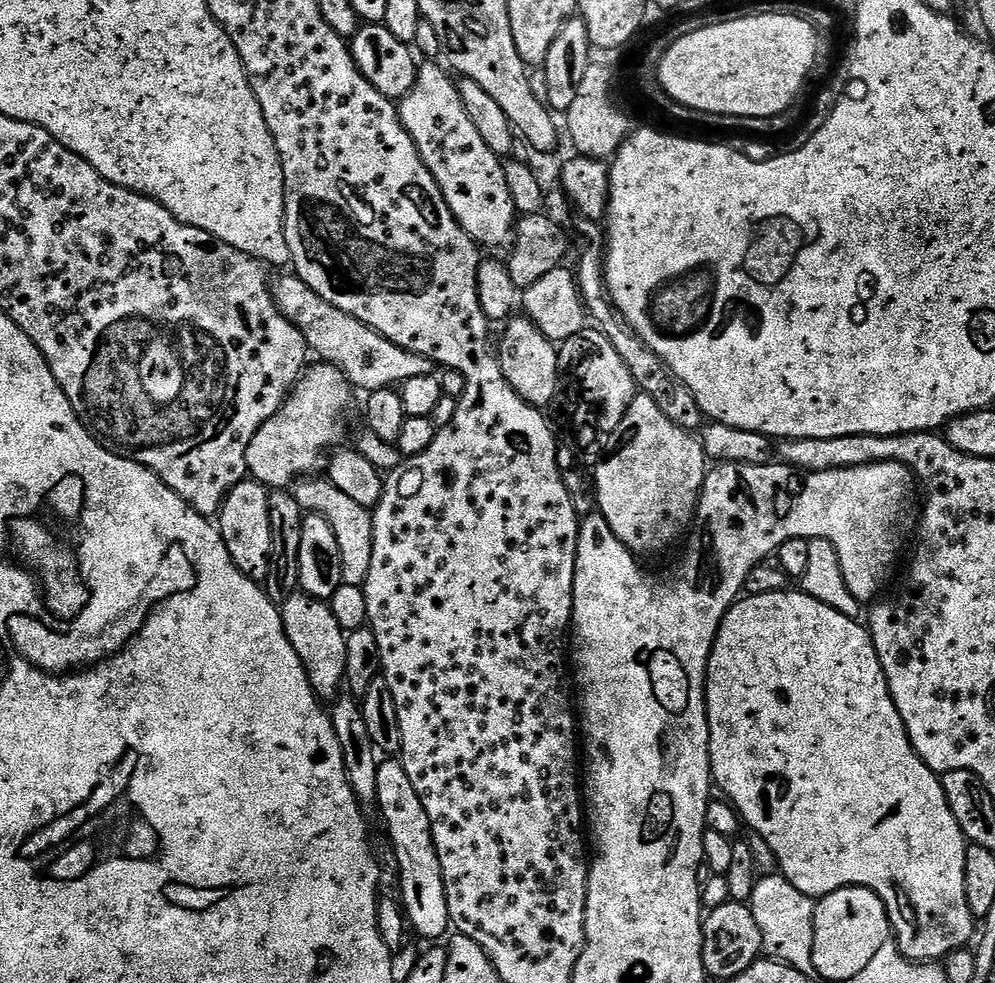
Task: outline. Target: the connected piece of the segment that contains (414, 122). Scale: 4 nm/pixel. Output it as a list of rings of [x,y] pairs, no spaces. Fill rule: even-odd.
[[[424,62],[419,65],[416,81],[410,90],[398,101],[398,111],[402,126],[410,134],[422,162],[430,170],[434,182],[442,190],[446,198],[446,206],[454,214],[454,218],[466,230],[466,234],[475,240],[477,245],[488,248],[500,248],[513,239],[514,229],[518,223],[518,213],[514,202],[510,198],[510,190],[506,187],[506,174],[501,157],[496,156],[482,142],[482,134],[478,134],[478,126],[470,118],[466,106],[460,97],[457,81],[448,77],[447,67],[439,68],[436,62]]]

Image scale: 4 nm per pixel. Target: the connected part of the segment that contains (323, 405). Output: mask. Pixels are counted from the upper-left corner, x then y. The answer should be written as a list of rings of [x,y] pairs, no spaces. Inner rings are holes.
[[[323,362],[314,364],[297,380],[295,388],[292,389],[279,410],[261,426],[254,434],[254,438],[250,438],[250,446],[246,450],[248,476],[269,490],[287,489],[295,485],[301,478],[315,473],[312,471],[319,466],[320,459],[322,459],[322,464],[326,453],[335,449],[339,445],[336,443],[344,436],[344,411],[352,404],[354,389],[345,378],[344,373],[339,372],[332,364]]]

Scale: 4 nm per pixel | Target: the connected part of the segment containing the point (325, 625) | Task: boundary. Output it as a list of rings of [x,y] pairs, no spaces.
[[[297,594],[282,605],[280,617],[286,630],[286,638],[290,638],[290,646],[294,646],[298,658],[302,658],[302,666],[310,678],[310,686],[321,701],[335,701],[344,684],[348,637],[344,628],[338,626],[338,618],[334,618],[331,607],[325,601],[315,600],[313,596]]]

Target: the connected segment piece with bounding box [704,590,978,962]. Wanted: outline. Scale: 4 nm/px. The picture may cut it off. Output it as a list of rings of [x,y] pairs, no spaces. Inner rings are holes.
[[[803,590],[760,592],[757,596],[747,596],[737,600],[724,616],[708,659],[708,683],[704,697],[708,703],[708,749],[715,787],[725,792],[721,793],[728,803],[736,807],[741,821],[747,827],[749,824],[768,843],[769,850],[780,863],[779,875],[798,886],[802,894],[819,898],[843,888],[869,888],[876,892],[886,906],[898,947],[907,960],[940,962],[954,950],[971,945],[972,931],[975,928],[977,931],[978,924],[966,902],[966,854],[970,845],[954,814],[950,814],[950,802],[946,802],[941,777],[928,768],[926,762],[922,762],[906,734],[902,714],[898,714],[898,706],[890,694],[888,679],[882,670],[871,632],[859,619],[839,613],[834,607],[808,596]]]

